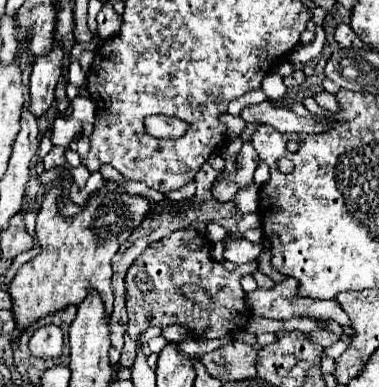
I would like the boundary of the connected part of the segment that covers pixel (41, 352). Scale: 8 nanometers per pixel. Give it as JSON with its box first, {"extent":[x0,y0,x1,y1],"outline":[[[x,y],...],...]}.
{"extent":[30,324,64,358],"outline":[[[46,324],[30,336],[30,354],[36,358],[58,358],[64,346],[64,332],[56,324]]]}

